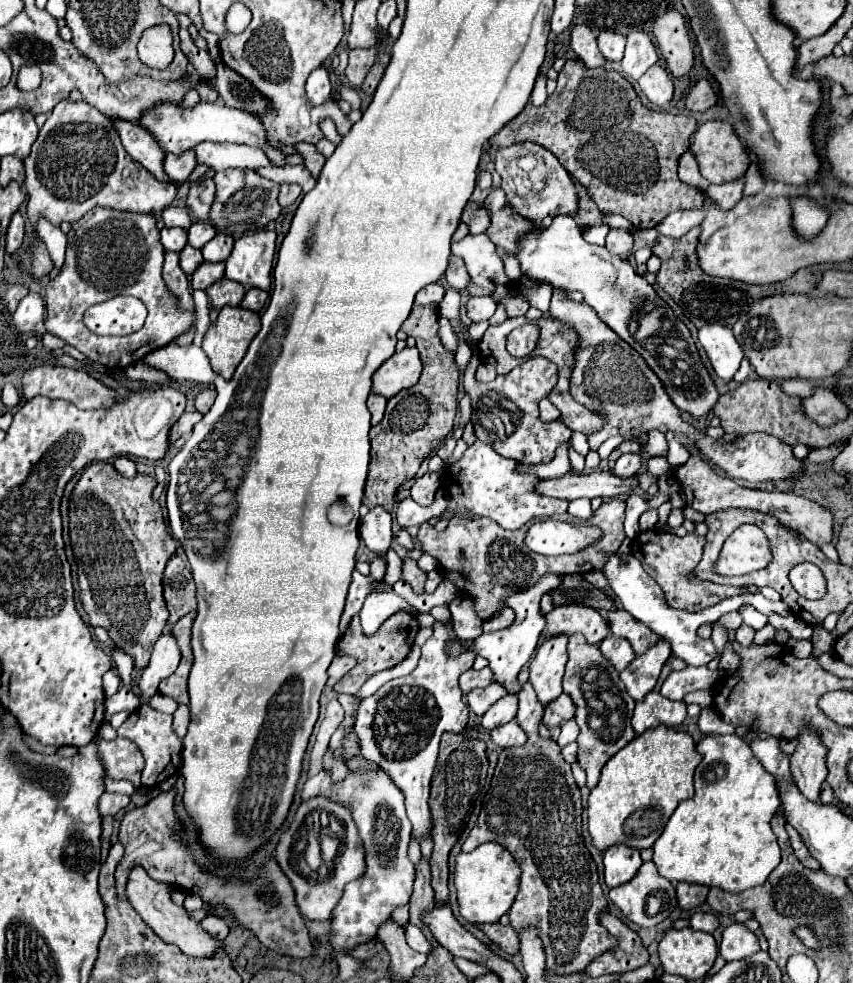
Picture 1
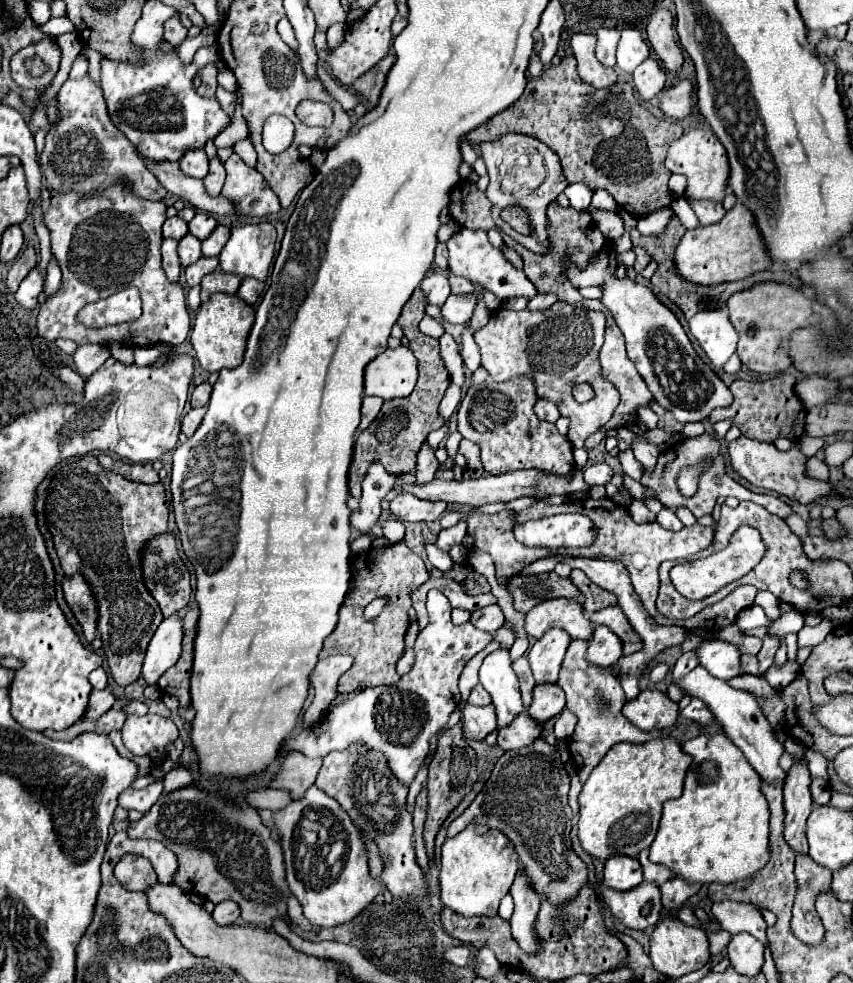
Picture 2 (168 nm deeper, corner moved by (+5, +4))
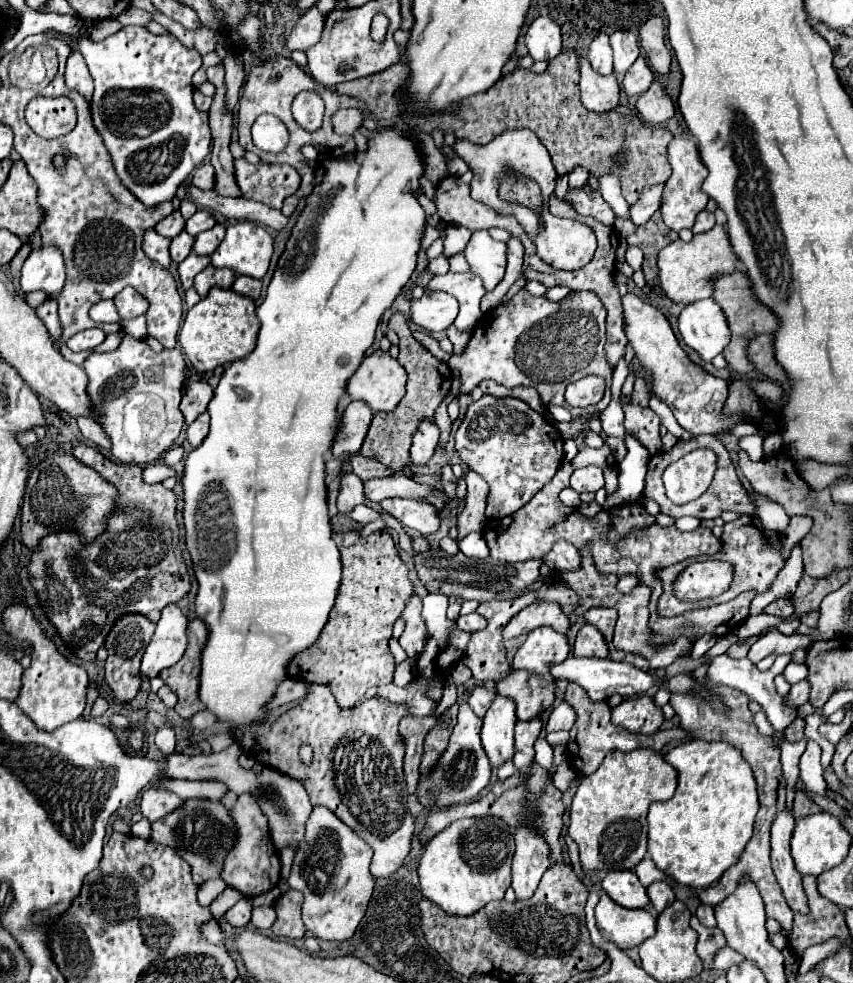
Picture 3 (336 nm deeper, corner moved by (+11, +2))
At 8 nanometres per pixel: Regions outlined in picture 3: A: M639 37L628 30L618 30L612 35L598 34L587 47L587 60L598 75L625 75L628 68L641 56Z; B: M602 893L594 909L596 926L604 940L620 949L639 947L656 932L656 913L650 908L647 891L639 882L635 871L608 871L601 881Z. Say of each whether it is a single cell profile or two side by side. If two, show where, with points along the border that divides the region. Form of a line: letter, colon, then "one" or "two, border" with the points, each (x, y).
A: two, border (609, 35), (608, 43), (612, 52), (613, 72)
B: two, border (602, 891), (624, 907), (649, 907)

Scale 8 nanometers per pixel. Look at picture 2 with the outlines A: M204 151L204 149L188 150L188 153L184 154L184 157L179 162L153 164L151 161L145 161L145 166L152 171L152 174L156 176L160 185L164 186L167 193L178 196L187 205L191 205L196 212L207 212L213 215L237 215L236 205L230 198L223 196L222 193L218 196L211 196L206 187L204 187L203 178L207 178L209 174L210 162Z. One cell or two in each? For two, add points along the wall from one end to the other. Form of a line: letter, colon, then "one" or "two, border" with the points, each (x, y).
A: two, border (179, 162), (179, 166), (186, 173), (192, 177), (202, 179)

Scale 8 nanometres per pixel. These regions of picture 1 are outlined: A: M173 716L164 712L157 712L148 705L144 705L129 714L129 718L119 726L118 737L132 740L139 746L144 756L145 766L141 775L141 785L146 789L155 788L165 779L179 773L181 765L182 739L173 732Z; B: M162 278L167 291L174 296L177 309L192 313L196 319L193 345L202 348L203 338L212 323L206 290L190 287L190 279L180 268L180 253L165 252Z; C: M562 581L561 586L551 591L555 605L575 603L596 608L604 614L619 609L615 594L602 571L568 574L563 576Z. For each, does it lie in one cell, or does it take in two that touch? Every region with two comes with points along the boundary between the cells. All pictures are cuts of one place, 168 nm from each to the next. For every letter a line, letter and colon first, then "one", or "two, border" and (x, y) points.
A: one
B: two, border (192, 289), (190, 295), (194, 301), (195, 317)
C: two, border (584, 575), (587, 580), (599, 586), (615, 599)

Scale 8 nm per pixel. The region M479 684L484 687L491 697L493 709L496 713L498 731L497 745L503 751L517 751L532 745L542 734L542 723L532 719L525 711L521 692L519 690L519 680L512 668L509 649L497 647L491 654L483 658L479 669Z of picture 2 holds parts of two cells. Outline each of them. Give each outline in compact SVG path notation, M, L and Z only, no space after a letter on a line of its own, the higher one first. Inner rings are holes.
M498 646L483 658L479 669L479 684L491 697L497 718L497 731L507 728L525 711L509 649Z
M526 711L512 721L507 728L497 732L497 745L503 751L517 751L532 745L542 734L542 723L532 719Z

